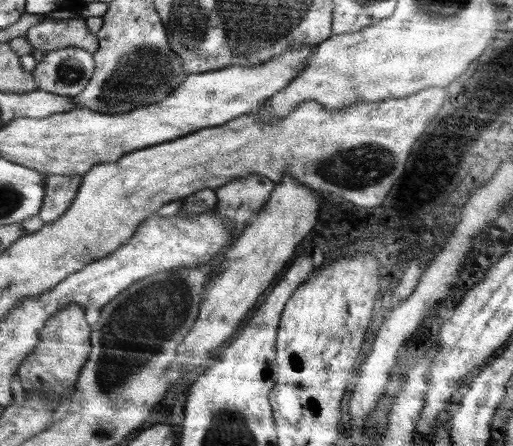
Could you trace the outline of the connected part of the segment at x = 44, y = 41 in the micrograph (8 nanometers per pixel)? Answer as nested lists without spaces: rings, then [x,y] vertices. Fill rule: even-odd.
[[[81,17],[46,19],[31,27],[24,37],[32,44],[33,52],[41,50],[43,54],[64,48],[81,48],[93,54],[99,48],[97,35],[88,31],[86,19]]]

